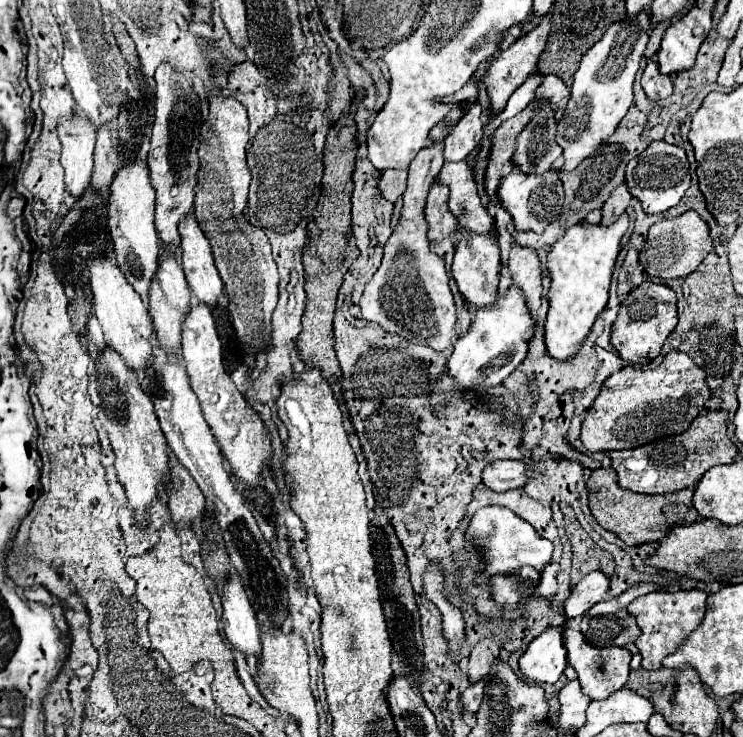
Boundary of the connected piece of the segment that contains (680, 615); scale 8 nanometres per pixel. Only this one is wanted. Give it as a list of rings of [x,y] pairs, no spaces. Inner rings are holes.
[[[677,590],[677,592],[651,592],[635,598],[629,604],[629,614],[635,618],[641,636],[635,640],[635,646],[641,654],[643,670],[659,670],[665,656],[673,654],[687,636],[701,624],[705,616],[705,600],[707,594],[703,590]]]

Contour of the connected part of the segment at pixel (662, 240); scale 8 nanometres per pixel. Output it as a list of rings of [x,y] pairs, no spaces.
[[[689,210],[677,218],[665,218],[661,222],[655,222],[649,228],[649,236],[643,252],[639,254],[639,262],[643,264],[643,270],[651,278],[663,278],[663,280],[685,278],[687,274],[697,270],[703,258],[711,252],[711,246],[713,242],[707,224],[701,220],[701,216],[695,210]]]

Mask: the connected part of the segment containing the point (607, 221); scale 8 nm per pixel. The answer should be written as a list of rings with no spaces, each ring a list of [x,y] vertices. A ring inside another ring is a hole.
[[[621,184],[621,186],[611,194],[611,198],[605,202],[601,224],[603,224],[603,226],[611,226],[613,222],[617,222],[617,218],[619,218],[619,216],[625,212],[625,208],[629,206],[629,200],[631,200],[631,194],[627,192],[627,186]]]

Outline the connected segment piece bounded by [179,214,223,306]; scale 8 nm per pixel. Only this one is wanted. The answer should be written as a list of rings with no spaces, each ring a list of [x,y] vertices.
[[[187,214],[179,222],[181,234],[181,266],[191,286],[191,292],[207,306],[217,304],[217,296],[223,294],[223,282],[215,268],[211,244],[201,232],[195,214]]]

